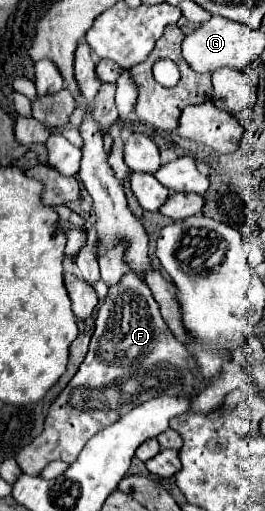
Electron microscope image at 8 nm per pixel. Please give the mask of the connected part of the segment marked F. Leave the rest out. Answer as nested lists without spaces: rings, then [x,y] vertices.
[[[127,273],[115,287],[109,289],[109,295],[105,297],[97,321],[95,321],[95,331],[89,343],[89,353],[85,361],[81,363],[79,371],[75,377],[69,381],[69,385],[59,393],[59,397],[51,403],[49,415],[45,419],[45,429],[39,437],[35,437],[29,445],[25,445],[17,453],[17,463],[23,473],[39,477],[41,471],[49,461],[61,459],[65,463],[73,463],[85,443],[97,435],[101,429],[113,425],[119,421],[125,413],[129,413],[133,407],[139,403],[145,403],[153,397],[169,395],[169,397],[197,397],[201,391],[205,391],[211,385],[209,379],[205,379],[199,373],[199,367],[189,353],[189,349],[175,339],[171,329],[161,317],[159,305],[153,299],[151,289],[147,287],[145,281],[141,281],[137,275]]]

